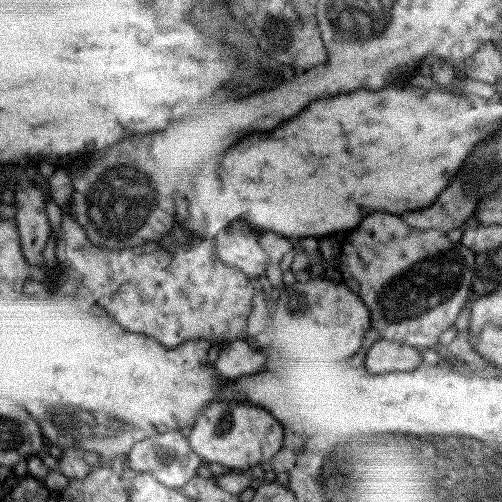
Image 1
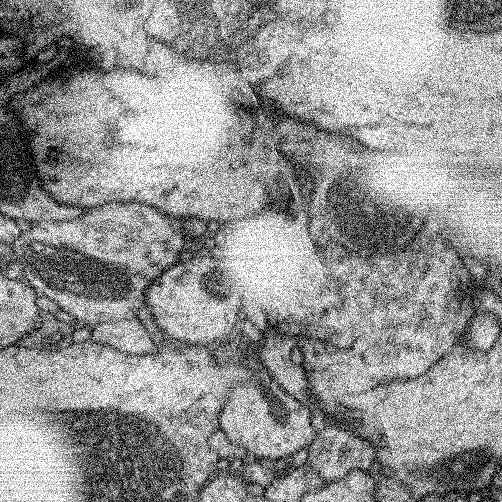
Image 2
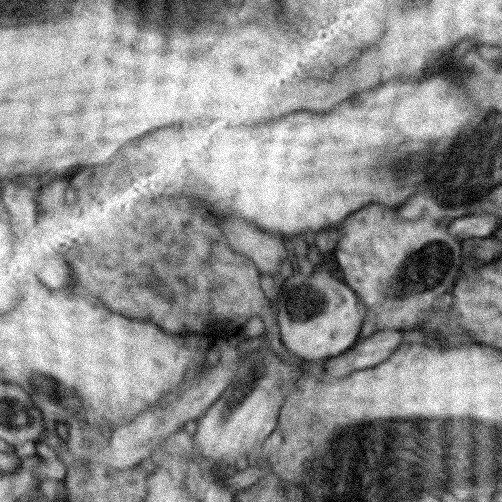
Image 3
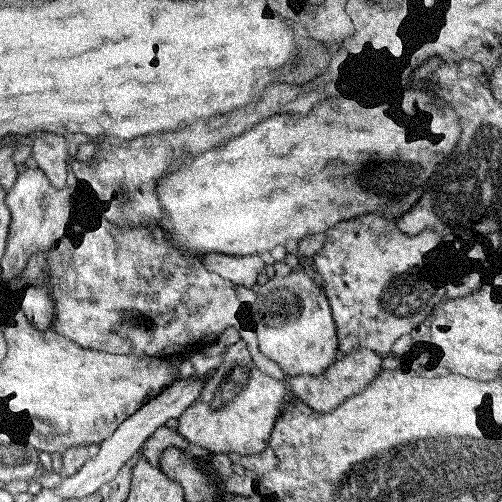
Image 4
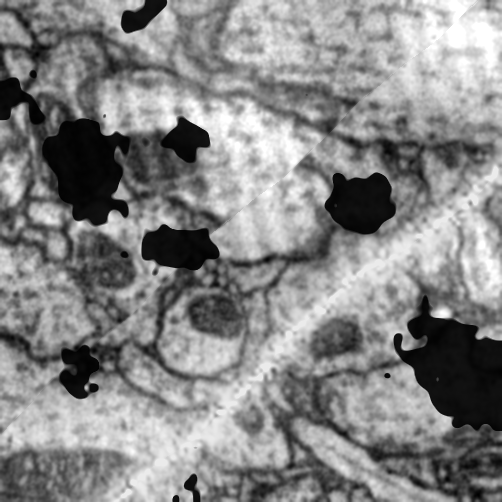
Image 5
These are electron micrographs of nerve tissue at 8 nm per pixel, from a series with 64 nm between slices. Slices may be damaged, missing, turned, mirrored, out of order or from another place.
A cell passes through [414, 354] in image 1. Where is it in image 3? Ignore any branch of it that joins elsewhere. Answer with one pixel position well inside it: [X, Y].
[376, 349]

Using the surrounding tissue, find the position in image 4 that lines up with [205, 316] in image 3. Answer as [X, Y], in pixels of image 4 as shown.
[183, 337]

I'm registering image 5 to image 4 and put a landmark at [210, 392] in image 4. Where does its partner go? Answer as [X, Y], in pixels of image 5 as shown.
[264, 419]

